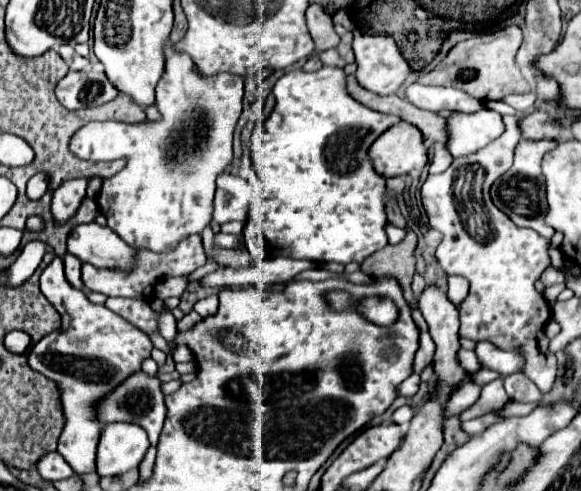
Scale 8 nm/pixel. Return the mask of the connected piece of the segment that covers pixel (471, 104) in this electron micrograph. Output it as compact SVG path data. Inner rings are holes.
M413 84L407 88L407 100L413 102L417 108L431 110L431 112L441 112L441 110L477 112L477 110L487 108L487 102L467 96L463 90L443 88L443 86Z

